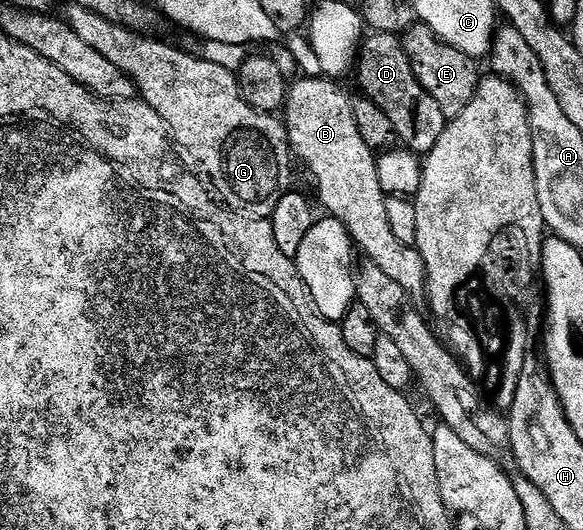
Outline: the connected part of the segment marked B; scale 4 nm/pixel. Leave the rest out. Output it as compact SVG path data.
M301 77L298 78L286 92L286 104L283 108L283 121L286 125L286 131L289 137L289 146L292 154L296 156L298 160L301 159L305 162L305 167L309 170L309 175L313 178L313 183L317 186L317 199L316 202L326 207L328 214L332 218L338 219L339 222L346 227L347 233L352 239L352 243L356 250L360 252L362 256L367 257L371 261L375 261L375 265L379 265L379 269L383 269L383 273L388 273L398 285L403 285L403 289L407 289L407 293L414 297L421 297L425 295L425 262L423 257L417 251L416 247L411 245L403 245L403 241L397 240L394 231L391 229L391 221L387 218L387 194L383 191L383 183L379 181L379 173L377 172L377 160L378 156L369 148L367 141L363 141L362 136L359 134L359 128L355 123L355 117L353 115L353 109L350 96L347 97L346 93L340 88L341 85L334 80L322 78Z

